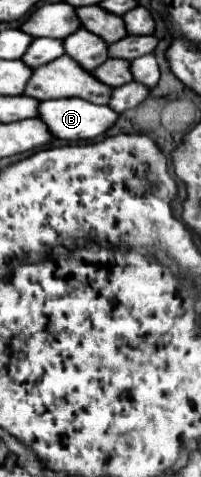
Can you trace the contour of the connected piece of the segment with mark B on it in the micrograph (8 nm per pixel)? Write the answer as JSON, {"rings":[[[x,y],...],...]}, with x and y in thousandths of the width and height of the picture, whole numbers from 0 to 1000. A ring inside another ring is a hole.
{"rings":[[[413,208],[204,212],[184,229],[184,245],[303,296],[473,291],[582,254],[582,237],[532,220],[463,220]]]}

